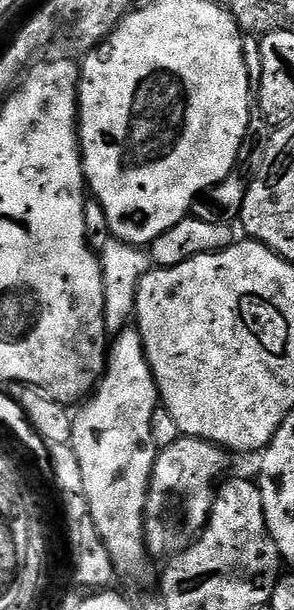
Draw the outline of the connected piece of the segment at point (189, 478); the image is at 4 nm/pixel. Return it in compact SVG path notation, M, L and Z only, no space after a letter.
M186 437L156 454L145 513L147 550L152 556L180 555L199 538L211 516L217 484L224 478L227 458L228 452L217 444Z

